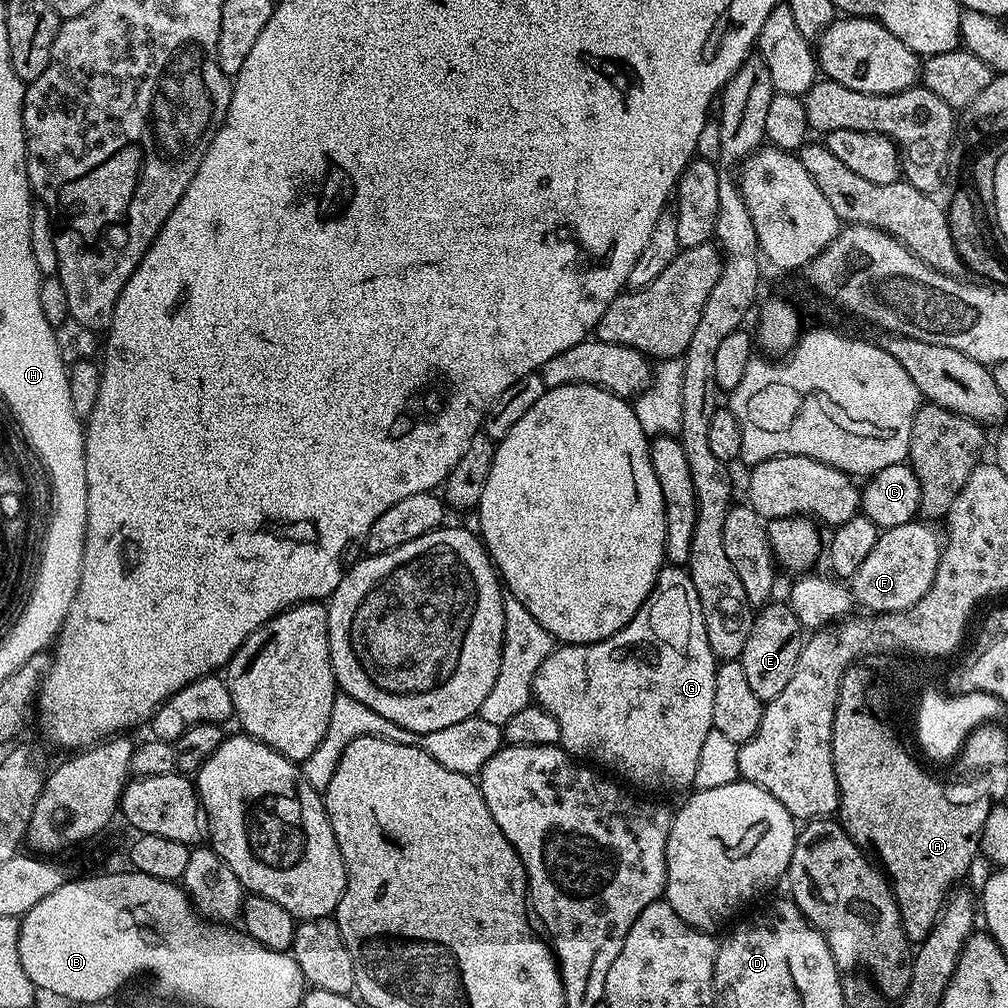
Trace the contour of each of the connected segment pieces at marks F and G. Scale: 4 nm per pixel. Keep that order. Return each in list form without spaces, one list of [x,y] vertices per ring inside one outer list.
[[[917,518],[881,531],[878,542],[874,542],[874,550],[866,554],[862,566],[858,566],[858,574],[854,574],[850,581],[850,591],[855,603],[864,607],[861,609],[874,614],[901,612],[914,606],[914,602],[930,590],[942,547],[942,532],[936,527],[935,523]]]
[[[665,566],[660,569],[648,601],[622,630],[593,644],[553,647],[546,662],[538,666],[538,674],[534,674],[532,699],[557,719],[559,747],[570,755],[601,769],[609,768],[604,770],[617,772],[612,774],[625,776],[640,788],[680,792],[693,787],[698,753],[713,727],[717,667],[718,661],[706,638],[702,602],[694,582],[683,567]]]

